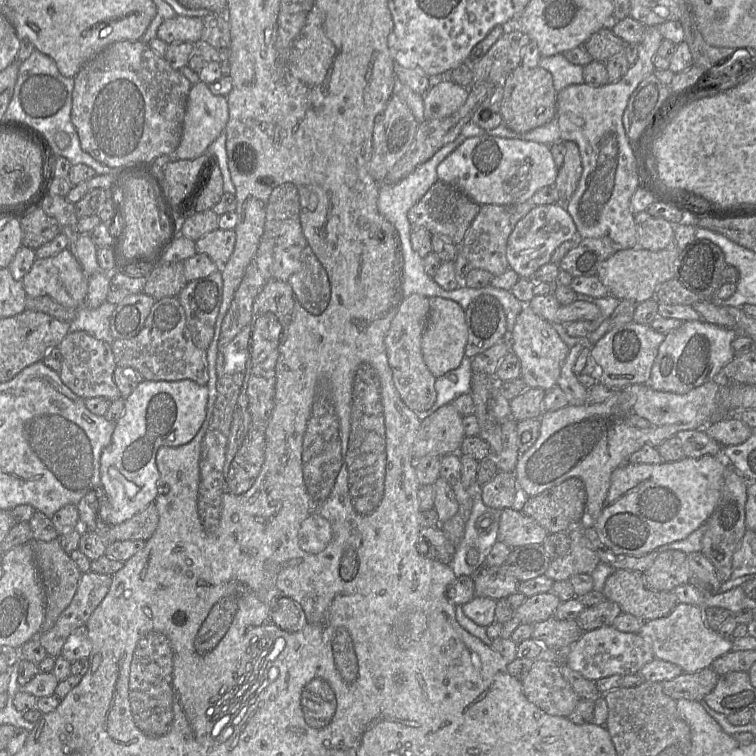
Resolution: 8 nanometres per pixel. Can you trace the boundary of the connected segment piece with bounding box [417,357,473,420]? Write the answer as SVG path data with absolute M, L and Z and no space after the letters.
M464 357L459 367L436 378L436 401L430 409L417 412L421 420L431 415L441 406L452 403L458 396L470 394L473 377L471 359Z

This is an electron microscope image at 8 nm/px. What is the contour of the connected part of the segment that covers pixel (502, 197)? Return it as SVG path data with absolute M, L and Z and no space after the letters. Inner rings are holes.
M488 135L466 139L438 165L437 177L456 186L480 205L520 204L538 190L553 186L557 166L548 145Z

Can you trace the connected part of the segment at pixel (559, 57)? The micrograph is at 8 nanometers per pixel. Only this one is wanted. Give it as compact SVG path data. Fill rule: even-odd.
M562 54L542 56L538 67L551 73L557 93L567 86L584 83L583 66L570 63Z

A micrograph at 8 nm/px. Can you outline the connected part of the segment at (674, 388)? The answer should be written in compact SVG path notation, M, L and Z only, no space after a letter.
M684 321L678 329L666 334L659 346L648 385L656 391L686 394L708 381L719 379L722 368L735 356L731 344L736 337L734 329L706 321Z

